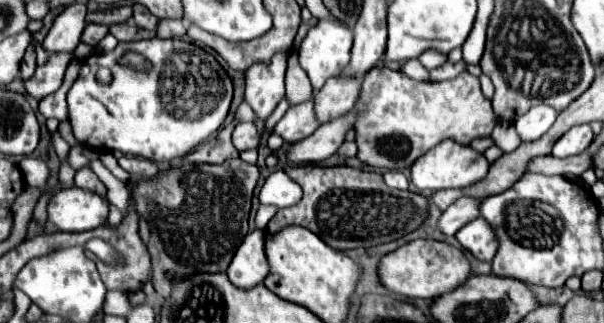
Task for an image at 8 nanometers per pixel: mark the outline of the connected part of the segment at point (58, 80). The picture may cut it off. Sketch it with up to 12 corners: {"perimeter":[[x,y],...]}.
{"perimeter":[[73,53],[49,55],[31,79],[25,93],[41,101],[63,83]]}

